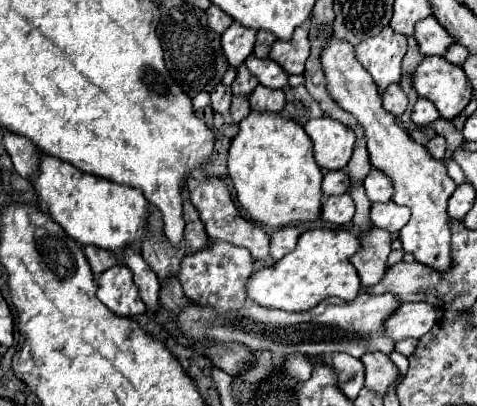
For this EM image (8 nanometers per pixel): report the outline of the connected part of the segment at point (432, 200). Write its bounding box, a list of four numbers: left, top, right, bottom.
[321,36,457,272]

